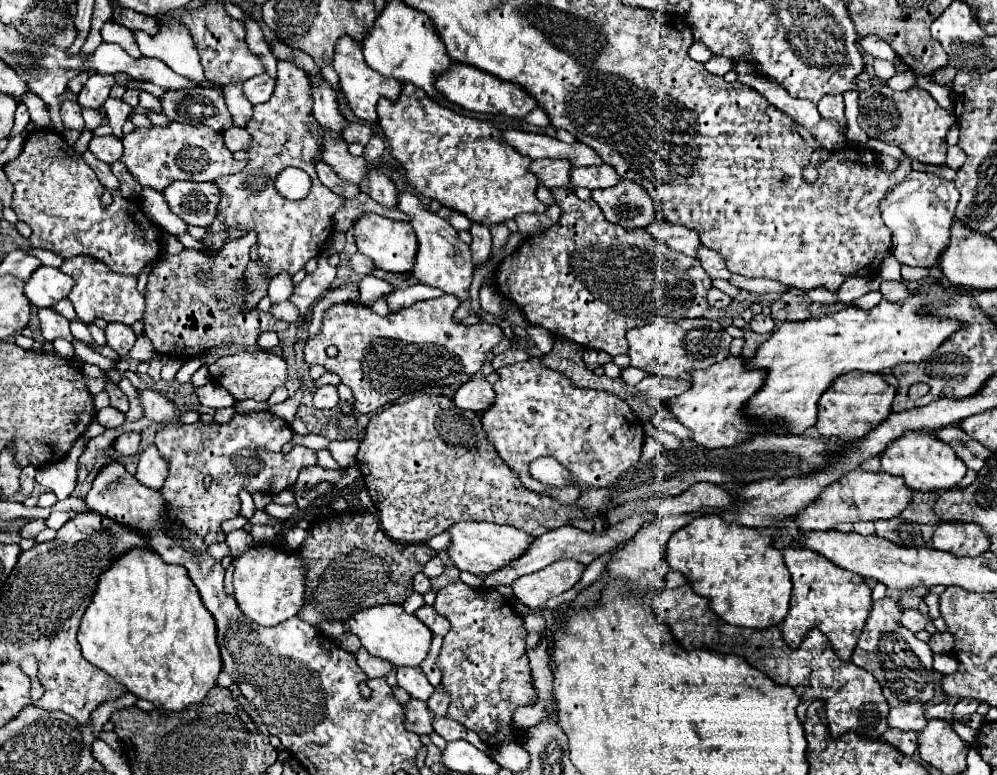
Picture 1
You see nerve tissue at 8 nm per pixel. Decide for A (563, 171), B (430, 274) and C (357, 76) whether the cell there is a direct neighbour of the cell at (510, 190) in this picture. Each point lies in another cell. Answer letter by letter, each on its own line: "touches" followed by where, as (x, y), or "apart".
A: touches (533, 173)
B: touches (415, 191)
C: touches (386, 97)

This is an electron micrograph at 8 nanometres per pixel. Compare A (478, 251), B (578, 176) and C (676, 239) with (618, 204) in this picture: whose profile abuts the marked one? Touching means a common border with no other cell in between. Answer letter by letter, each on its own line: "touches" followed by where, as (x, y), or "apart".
A: apart
B: touches (607, 187)
C: touches (653, 222)

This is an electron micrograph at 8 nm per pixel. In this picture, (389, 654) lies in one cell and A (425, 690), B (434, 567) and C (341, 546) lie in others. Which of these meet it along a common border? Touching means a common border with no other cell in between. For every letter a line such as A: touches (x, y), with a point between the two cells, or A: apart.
A: touches (409, 665)
B: apart
C: touches (372, 607)

